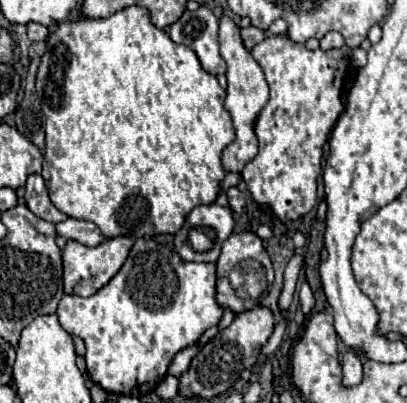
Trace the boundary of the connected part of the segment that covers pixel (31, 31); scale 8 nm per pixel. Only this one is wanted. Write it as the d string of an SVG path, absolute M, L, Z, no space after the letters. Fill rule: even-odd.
M28 23L28 39L30 41L46 41L48 29L40 23Z

